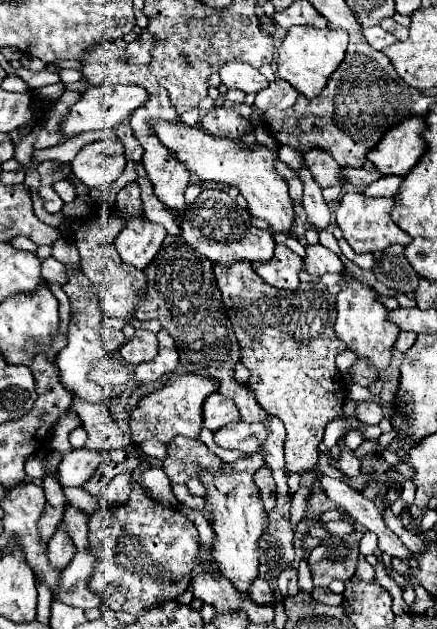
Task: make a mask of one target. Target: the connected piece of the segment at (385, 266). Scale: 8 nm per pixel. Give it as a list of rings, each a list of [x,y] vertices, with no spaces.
[[[391,245],[387,251],[373,253],[375,257],[373,273],[387,287],[409,295],[409,293],[415,293],[419,285],[419,275],[413,271],[409,261],[405,259],[403,249],[405,249],[403,245]]]

